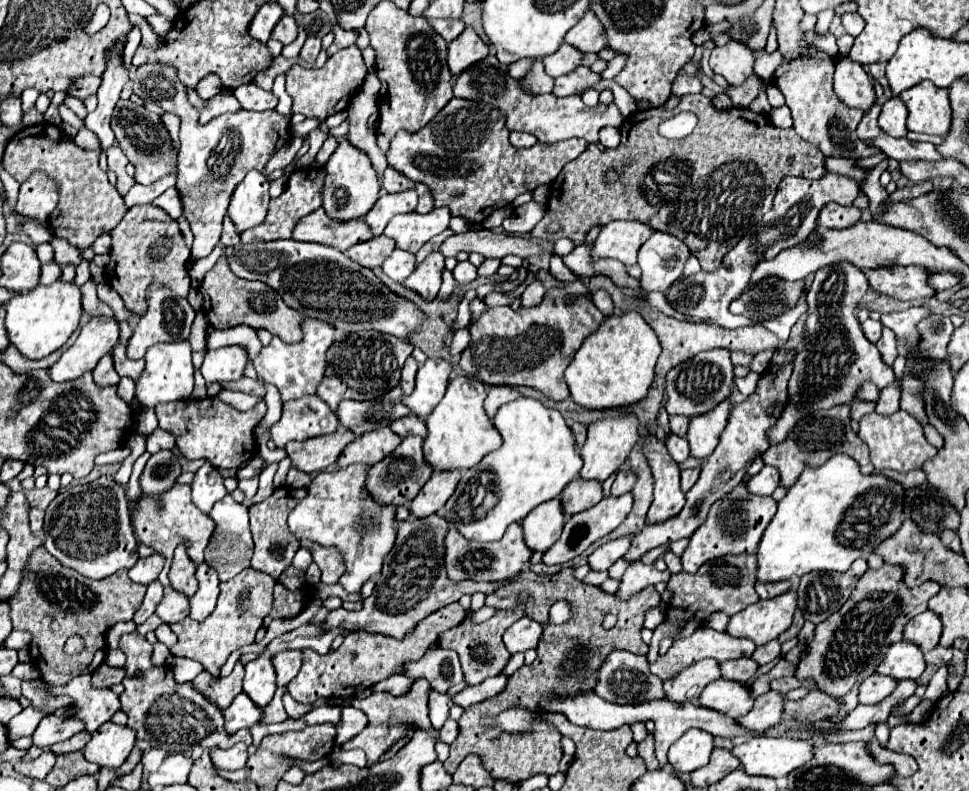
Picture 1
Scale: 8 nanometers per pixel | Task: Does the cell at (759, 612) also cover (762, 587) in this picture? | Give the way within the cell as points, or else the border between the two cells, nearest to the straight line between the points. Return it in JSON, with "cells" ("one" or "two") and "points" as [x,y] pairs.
{"cells":"two","points":[[760,599],[774,598],[775,596],[779,596],[779,594],[783,594],[783,592],[787,592],[787,590],[795,588]]}

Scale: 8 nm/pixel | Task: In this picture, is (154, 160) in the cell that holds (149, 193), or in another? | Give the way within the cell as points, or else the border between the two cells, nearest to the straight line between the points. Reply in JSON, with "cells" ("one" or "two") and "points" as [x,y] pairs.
{"cells":"two","points":[[136,181],[144,185],[151,185],[157,180],[167,177],[168,175],[176,176]]}

